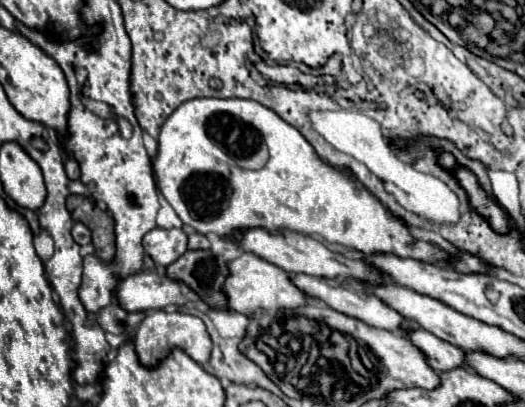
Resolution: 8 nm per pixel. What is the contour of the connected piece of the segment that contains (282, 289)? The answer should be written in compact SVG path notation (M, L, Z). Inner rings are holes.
M243 252L237 260L229 262L229 268L231 268L231 276L227 278L227 284L225 284L225 292L229 296L229 310L249 316L257 310L265 312L265 310L279 310L279 308L295 308L305 304L307 300L303 292L299 292L291 284L289 276L281 268L277 268L271 262L265 262L263 258L251 252Z

